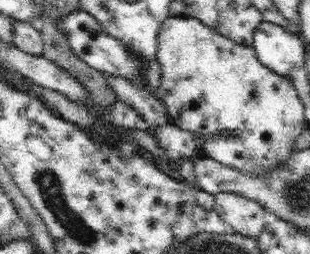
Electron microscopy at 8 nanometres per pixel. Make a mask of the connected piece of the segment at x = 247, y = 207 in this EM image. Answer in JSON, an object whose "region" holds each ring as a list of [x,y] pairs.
{"region":[[[222,192],[214,196],[213,209],[222,217],[230,231],[247,237],[258,238],[266,220],[264,207],[240,194]]]}

